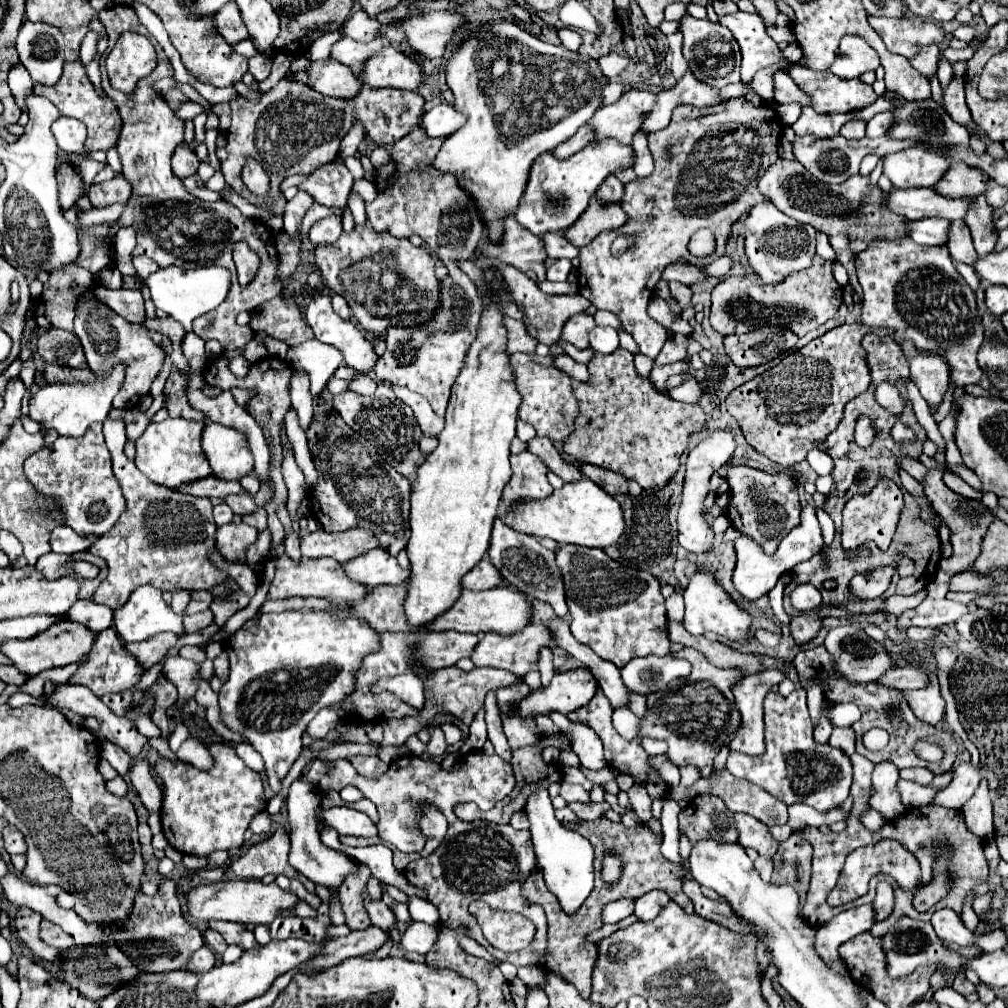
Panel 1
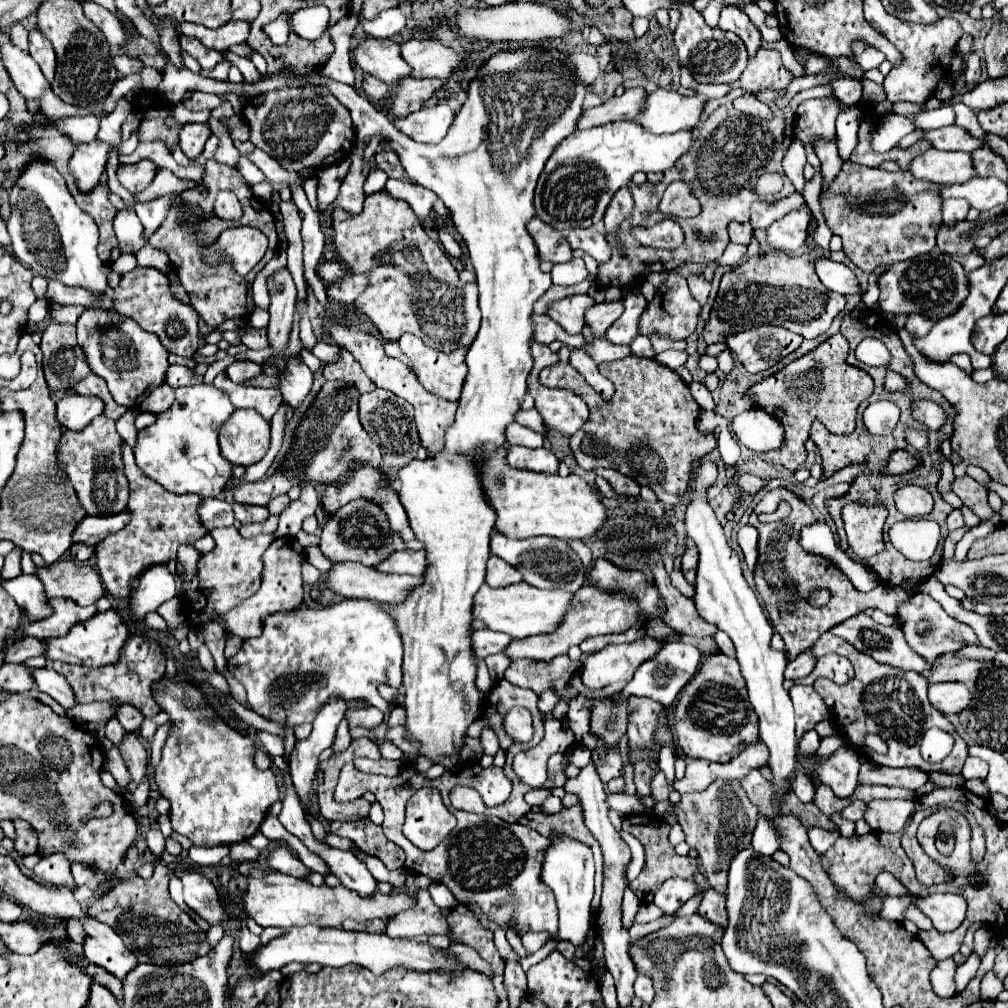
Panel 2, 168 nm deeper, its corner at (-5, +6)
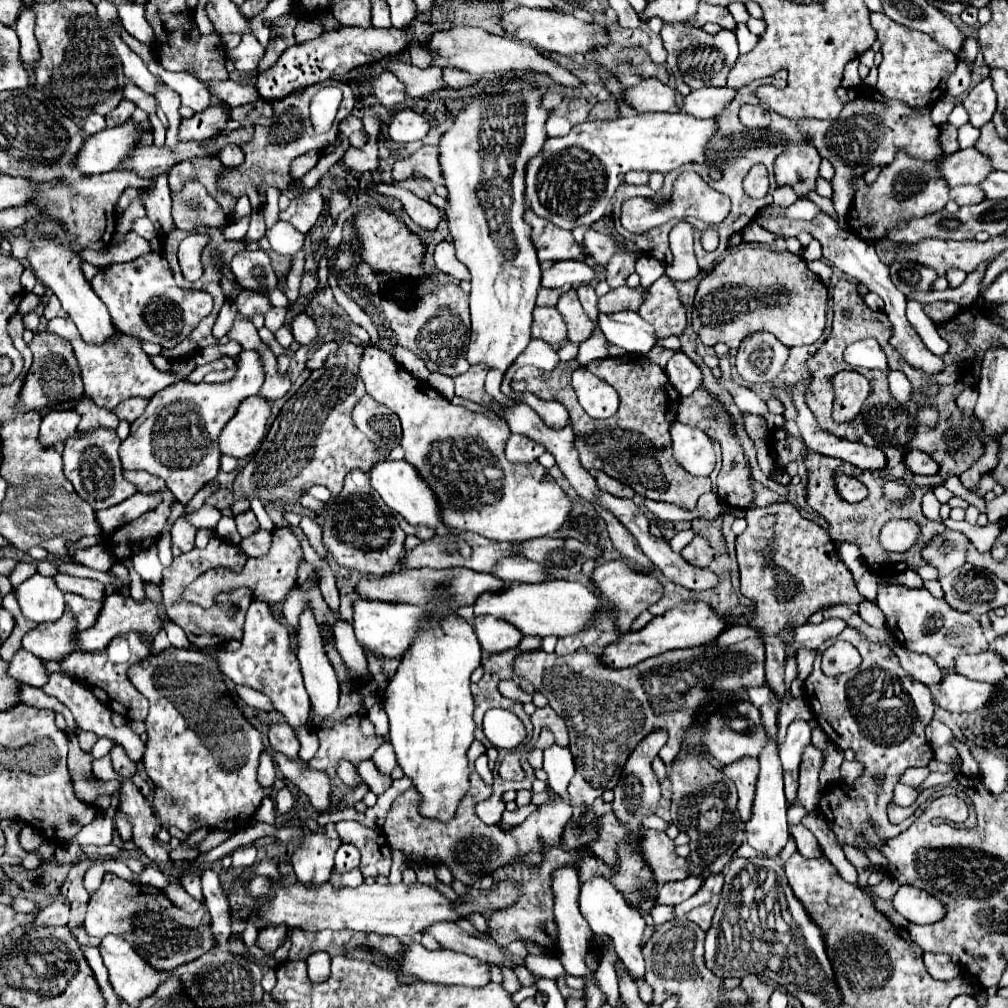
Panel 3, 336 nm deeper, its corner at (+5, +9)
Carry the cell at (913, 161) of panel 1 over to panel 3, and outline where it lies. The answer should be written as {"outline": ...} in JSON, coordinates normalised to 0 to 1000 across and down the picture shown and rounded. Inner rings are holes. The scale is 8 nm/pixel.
{"outline":[[[958,147],[935,157],[933,171],[942,185],[952,185],[976,181],[986,167],[982,157],[972,153],[968,147]]]}

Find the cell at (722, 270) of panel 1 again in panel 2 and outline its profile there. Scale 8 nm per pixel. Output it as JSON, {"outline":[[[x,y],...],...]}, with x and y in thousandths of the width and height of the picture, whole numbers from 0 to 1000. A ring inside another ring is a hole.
{"outline":[[[727,219],[722,224],[724,239],[734,242],[743,242],[747,229],[744,221],[734,222]]]}

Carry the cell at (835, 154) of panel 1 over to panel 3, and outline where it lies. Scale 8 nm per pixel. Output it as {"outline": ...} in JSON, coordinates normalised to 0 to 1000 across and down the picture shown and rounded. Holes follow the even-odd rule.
{"outline":[[[935,123],[933,129],[935,129],[935,133],[933,133],[935,151],[937,151],[937,153],[946,153],[946,151],[950,151],[950,131],[948,131],[948,127],[942,125],[942,123]]]}

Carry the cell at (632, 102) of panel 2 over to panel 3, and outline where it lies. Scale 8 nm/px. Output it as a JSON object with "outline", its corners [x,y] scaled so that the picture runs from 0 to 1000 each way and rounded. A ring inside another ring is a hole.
{"outline":[[[641,77],[637,83],[623,87],[621,103],[631,111],[667,111],[673,91],[651,77]]]}

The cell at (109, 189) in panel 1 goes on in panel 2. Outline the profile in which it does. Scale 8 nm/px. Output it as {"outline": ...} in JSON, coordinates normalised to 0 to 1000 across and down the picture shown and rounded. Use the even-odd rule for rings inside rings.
{"outline":[[[147,158],[133,162],[133,164],[119,164],[115,170],[119,184],[127,188],[129,191],[143,189],[151,182],[153,172],[155,172],[155,164]]]}

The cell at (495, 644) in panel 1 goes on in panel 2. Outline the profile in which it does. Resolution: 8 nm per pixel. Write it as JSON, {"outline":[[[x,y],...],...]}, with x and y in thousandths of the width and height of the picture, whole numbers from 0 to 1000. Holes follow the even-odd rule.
{"outline":[[[575,582],[575,586],[569,588],[569,592],[571,592],[571,596],[567,596],[563,608],[560,610],[560,616],[556,616],[556,620],[548,628],[528,630],[528,632],[520,632],[520,634],[508,634],[508,640],[504,640],[504,644],[500,644],[500,650],[506,654],[548,656],[548,652],[562,648],[565,640],[575,640],[575,636],[581,632],[617,628],[617,626],[625,624],[633,614],[631,596],[625,596],[619,590],[605,590],[591,582]]]}

